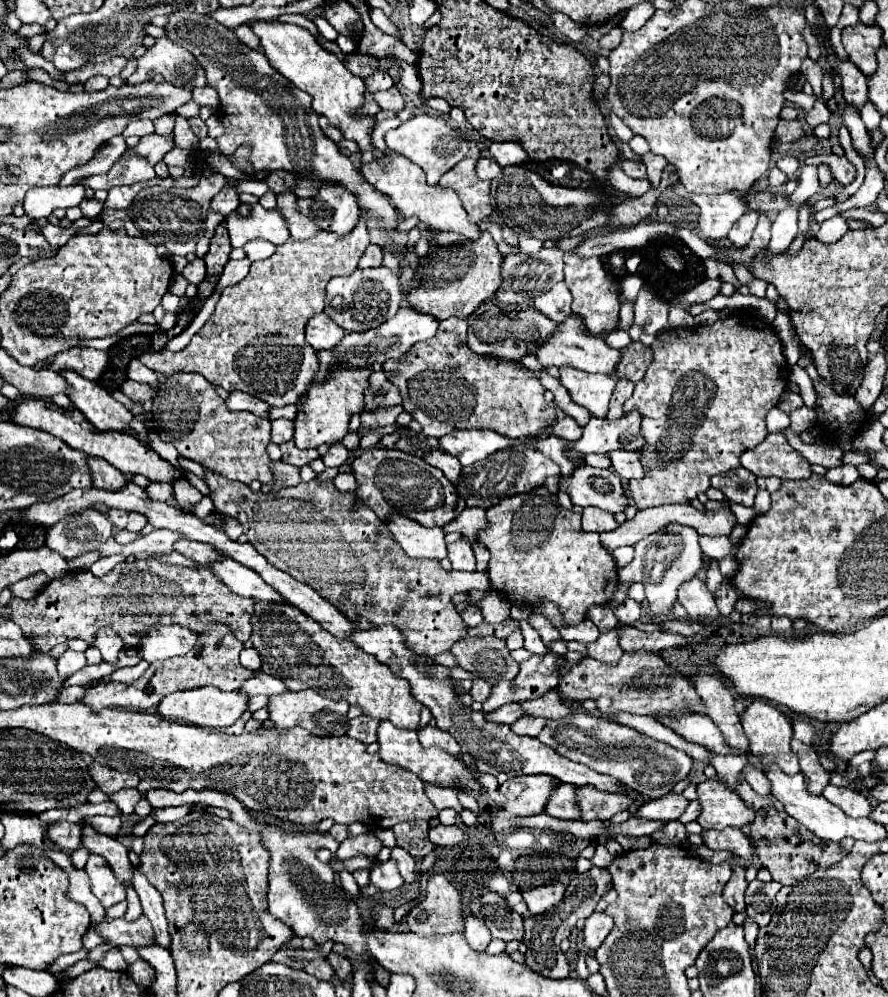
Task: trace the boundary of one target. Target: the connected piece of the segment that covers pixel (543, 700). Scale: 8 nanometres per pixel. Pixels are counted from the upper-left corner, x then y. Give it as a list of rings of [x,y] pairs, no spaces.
[[[556,689],[544,693],[540,699],[524,701],[522,707],[524,707],[524,711],[528,715],[546,717],[546,719],[562,719],[562,717],[568,717],[568,715],[574,713],[572,711],[572,705],[566,703],[564,699],[560,699],[560,695],[558,695]]]

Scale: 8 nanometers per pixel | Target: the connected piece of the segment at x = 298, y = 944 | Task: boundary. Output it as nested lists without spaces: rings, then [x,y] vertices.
[[[294,935],[280,951],[276,951],[276,955],[272,955],[270,961],[288,965],[292,969],[304,969],[310,975],[324,981],[330,981],[334,975],[334,969],[328,963],[328,959],[320,953],[320,947],[308,937]]]

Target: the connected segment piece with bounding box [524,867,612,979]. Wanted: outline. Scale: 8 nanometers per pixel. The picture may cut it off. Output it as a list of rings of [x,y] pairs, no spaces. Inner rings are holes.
[[[592,867],[588,873],[572,877],[572,881],[568,883],[564,899],[560,901],[560,905],[552,907],[552,911],[546,911],[544,915],[526,917],[524,919],[524,929],[526,929],[524,943],[528,945],[526,965],[532,967],[532,971],[536,971],[540,975],[546,975],[550,979],[564,979],[564,977],[568,977],[570,975],[570,965],[568,965],[564,953],[560,951],[560,941],[570,935],[570,929],[576,927],[580,917],[590,917],[594,913],[596,903],[610,889],[612,889],[610,873],[606,869]]]

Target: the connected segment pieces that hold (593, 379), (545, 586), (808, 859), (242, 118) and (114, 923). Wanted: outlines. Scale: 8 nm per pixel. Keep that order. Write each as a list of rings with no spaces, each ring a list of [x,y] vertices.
[[[560,367],[560,381],[570,391],[574,403],[586,407],[594,417],[606,417],[616,377],[584,373],[574,367]]]
[[[546,487],[502,499],[498,505],[486,511],[486,521],[488,525],[478,531],[478,541],[490,551],[490,585],[504,599],[526,607],[538,605],[542,599],[548,599],[560,609],[568,625],[576,625],[586,619],[586,613],[592,605],[606,605],[614,597],[618,573],[612,555],[600,545],[598,533],[582,531],[580,515],[560,507],[558,497]]]
[[[712,753],[710,763],[716,769],[716,773],[724,779],[724,785],[730,787],[732,791],[736,791],[744,799],[744,803],[748,803],[748,807],[752,807],[756,811],[756,819],[750,825],[750,829],[752,829],[750,837],[754,841],[754,849],[756,849],[760,865],[766,867],[772,873],[772,879],[778,881],[780,885],[792,885],[818,869],[828,869],[830,865],[842,861],[844,855],[848,855],[848,851],[852,849],[852,845],[854,845],[852,839],[846,839],[846,843],[832,843],[832,841],[816,839],[816,835],[812,835],[812,831],[808,831],[802,823],[788,817],[782,803],[772,799],[772,795],[764,795],[764,797],[756,795],[748,783],[740,783],[738,773],[746,767],[744,755]]]
[[[174,11],[164,27],[168,39],[188,49],[206,71],[206,83],[214,87],[220,95],[220,111],[224,135],[216,139],[218,151],[222,155],[234,155],[242,145],[250,147],[248,161],[254,171],[276,171],[284,169],[298,179],[322,181],[324,185],[338,185],[356,195],[360,213],[368,219],[370,243],[382,247],[382,265],[400,273],[402,267],[418,267],[420,257],[408,247],[408,233],[398,231],[398,211],[392,203],[368,185],[368,181],[358,173],[352,161],[340,153],[338,145],[328,139],[318,125],[318,115],[310,109],[310,95],[294,87],[278,71],[268,65],[262,51],[244,47],[232,29],[216,23],[210,15]]]
[[[144,917],[144,923],[134,923],[122,919],[106,919],[98,927],[94,927],[102,937],[108,937],[106,945],[100,945],[90,951],[90,961],[98,963],[104,953],[116,945],[132,945],[132,947],[148,947],[154,943],[154,931],[152,923],[148,923],[148,917]]]

